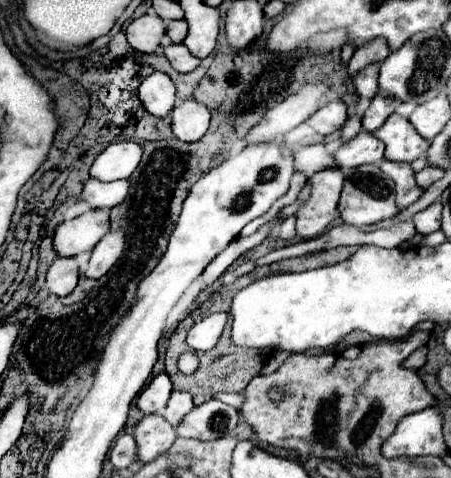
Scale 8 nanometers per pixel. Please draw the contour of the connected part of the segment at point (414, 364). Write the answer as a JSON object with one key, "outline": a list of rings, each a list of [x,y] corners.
{"outline":[[[426,346],[414,350],[414,352],[406,358],[406,364],[404,364],[404,366],[406,366],[406,368],[414,368],[414,370],[422,368],[424,362],[426,362],[426,354],[428,354],[428,348],[426,348]]]}

